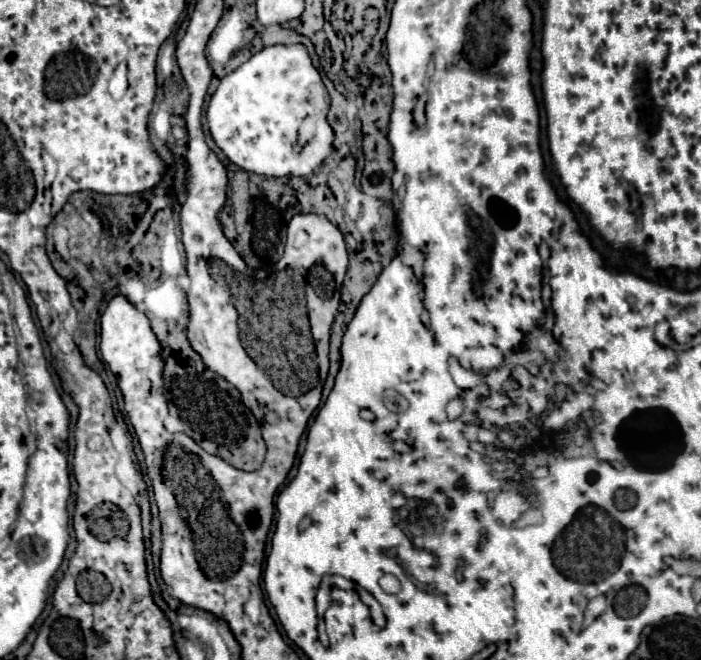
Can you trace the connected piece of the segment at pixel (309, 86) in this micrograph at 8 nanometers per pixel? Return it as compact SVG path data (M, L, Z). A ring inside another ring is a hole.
M294 43L264 47L252 55L250 61L242 63L236 71L226 75L208 103L206 119L216 145L232 163L244 171L252 171L264 177L308 177L316 173L334 151L334 131L326 121L328 109L330 95L322 83L320 71L314 67L306 47L302 43ZM308 117L312 117L312 139L300 139L300 129Z

